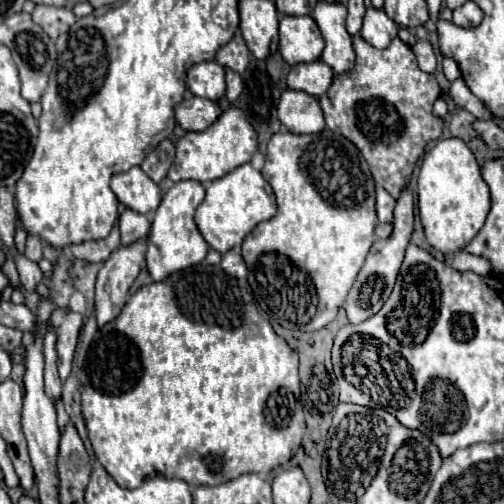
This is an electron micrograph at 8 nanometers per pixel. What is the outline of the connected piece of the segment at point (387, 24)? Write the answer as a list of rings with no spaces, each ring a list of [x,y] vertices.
[[[367,8],[365,18],[363,18],[363,28],[361,28],[361,38],[369,42],[375,48],[387,48],[391,40],[397,36],[399,26],[383,12],[375,8]]]

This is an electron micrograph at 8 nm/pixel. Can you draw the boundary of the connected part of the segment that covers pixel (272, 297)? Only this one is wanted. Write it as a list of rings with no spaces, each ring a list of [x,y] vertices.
[[[323,130],[323,132],[317,132],[317,134],[293,134],[293,132],[279,132],[275,134],[275,138],[271,138],[271,142],[267,144],[267,156],[265,156],[265,166],[263,166],[263,178],[271,184],[273,192],[275,192],[275,198],[277,198],[277,214],[275,218],[271,218],[269,222],[261,222],[259,226],[255,226],[255,230],[245,238],[243,242],[243,260],[247,264],[247,270],[249,270],[249,286],[259,302],[259,306],[271,316],[275,318],[283,328],[299,328],[303,332],[315,332],[315,330],[321,330],[325,328],[335,316],[337,316],[337,310],[341,308],[341,304],[345,302],[363,262],[365,262],[365,256],[373,244],[373,230],[375,230],[375,224],[377,224],[377,212],[375,212],[375,182],[373,182],[373,176],[369,172],[369,166],[357,158],[359,150],[353,142],[349,142],[345,136],[341,134],[335,134],[331,130]]]

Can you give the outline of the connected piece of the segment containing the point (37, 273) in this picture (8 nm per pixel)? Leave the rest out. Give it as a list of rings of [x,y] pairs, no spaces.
[[[17,256],[15,264],[17,264],[17,272],[19,272],[19,280],[21,280],[23,290],[25,292],[35,292],[37,284],[43,282],[43,272],[39,270],[39,266],[25,256]]]

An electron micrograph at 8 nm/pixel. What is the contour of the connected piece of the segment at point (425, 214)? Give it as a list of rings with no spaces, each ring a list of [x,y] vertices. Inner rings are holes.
[[[459,138],[439,140],[425,154],[417,176],[417,196],[425,238],[443,254],[463,250],[477,236],[489,214],[489,188],[481,178],[479,162]]]

